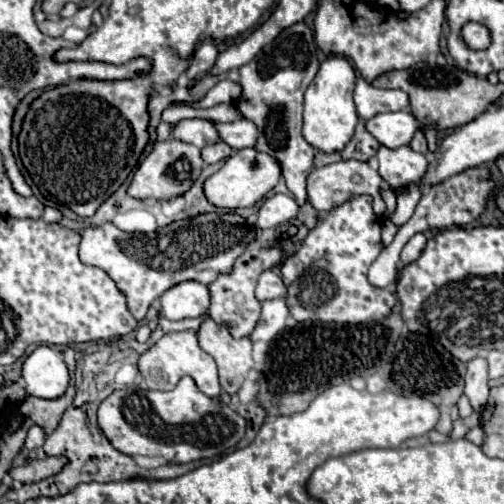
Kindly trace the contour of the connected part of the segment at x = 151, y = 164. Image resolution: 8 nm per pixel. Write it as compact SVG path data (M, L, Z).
M179 139L159 141L159 143L155 143L153 151L137 167L133 183L129 187L129 195L137 197L137 199L149 199L149 197L171 199L175 195L189 191L193 181L199 177L201 169L203 169L201 149L197 149L195 145L189 145L185 141L179 141Z

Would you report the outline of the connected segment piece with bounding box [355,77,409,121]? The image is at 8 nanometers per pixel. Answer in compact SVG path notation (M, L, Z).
M363 77L355 85L355 105L361 119L371 119L383 111L401 111L409 107L409 95L405 91L379 91Z

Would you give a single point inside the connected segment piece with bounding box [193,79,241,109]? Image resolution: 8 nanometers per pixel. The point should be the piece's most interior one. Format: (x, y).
(225, 91)

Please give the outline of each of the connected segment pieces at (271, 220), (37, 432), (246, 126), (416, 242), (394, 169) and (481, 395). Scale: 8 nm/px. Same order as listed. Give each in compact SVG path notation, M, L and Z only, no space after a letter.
M273 195L269 199L265 199L265 203L259 209L259 221L257 227L261 229L275 229L277 225L289 223L297 217L299 213L299 205L291 195Z
M33 425L33 427L29 429L29 435L27 435L27 441L25 441L25 447L23 447L21 453L19 453L19 459L25 461L27 457L37 457L37 453L35 453L33 449L35 449L35 447L43 447L43 441L45 441L45 431L43 431L43 427Z
M239 119L233 123L215 123L219 129L219 135L225 143L229 143L235 151L245 149L245 147L255 147L257 143L257 125L249 119Z
M415 233L415 235L405 243L405 247L403 247L403 251L401 251L401 263L403 263L403 265L413 263L413 261L421 255L421 249L425 247L425 243L427 243L425 235L423 235L423 233Z
M407 145L399 149L381 147L377 157L382 179L394 189L403 189L397 197L397 211L391 215L391 221L401 227L409 221L421 198L420 181L427 171L427 159Z
M483 355L473 357L467 363L467 375L465 375L465 395L471 401L473 409L483 409L489 397L489 385L487 385L487 359Z

